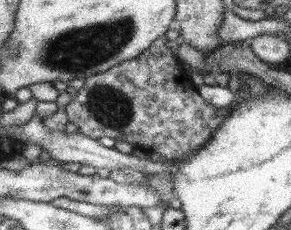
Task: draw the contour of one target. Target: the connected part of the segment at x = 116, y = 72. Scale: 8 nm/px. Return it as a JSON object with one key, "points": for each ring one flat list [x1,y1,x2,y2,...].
{"points":[[162,36,138,57,85,79,83,87,66,106,68,121,78,127,77,133,96,140,100,137,112,137,116,142,122,140,148,154,158,153,165,157,165,161,180,161,204,147,215,129,231,113,230,107,215,108,197,92,190,72,169,48,168,41]]}

